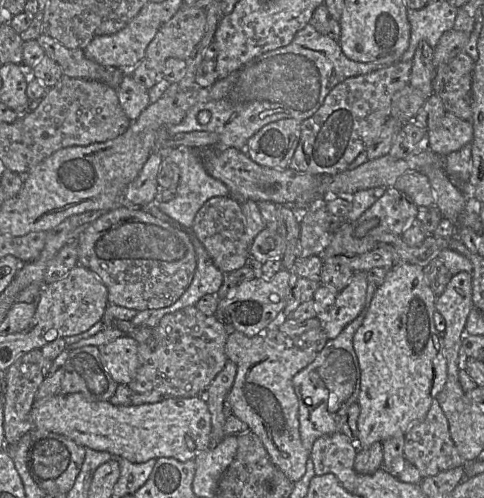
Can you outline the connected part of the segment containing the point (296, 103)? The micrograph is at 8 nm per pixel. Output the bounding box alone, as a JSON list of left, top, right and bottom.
[168,23,387,151]

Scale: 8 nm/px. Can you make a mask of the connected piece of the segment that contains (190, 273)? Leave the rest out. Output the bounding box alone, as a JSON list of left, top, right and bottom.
[78,204,197,312]

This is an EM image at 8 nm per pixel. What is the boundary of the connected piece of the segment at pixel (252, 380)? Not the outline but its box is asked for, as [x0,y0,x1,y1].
[225,332,317,482]

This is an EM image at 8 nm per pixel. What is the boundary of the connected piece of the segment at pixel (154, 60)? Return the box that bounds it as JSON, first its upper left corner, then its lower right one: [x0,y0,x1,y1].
[145,7,206,79]

